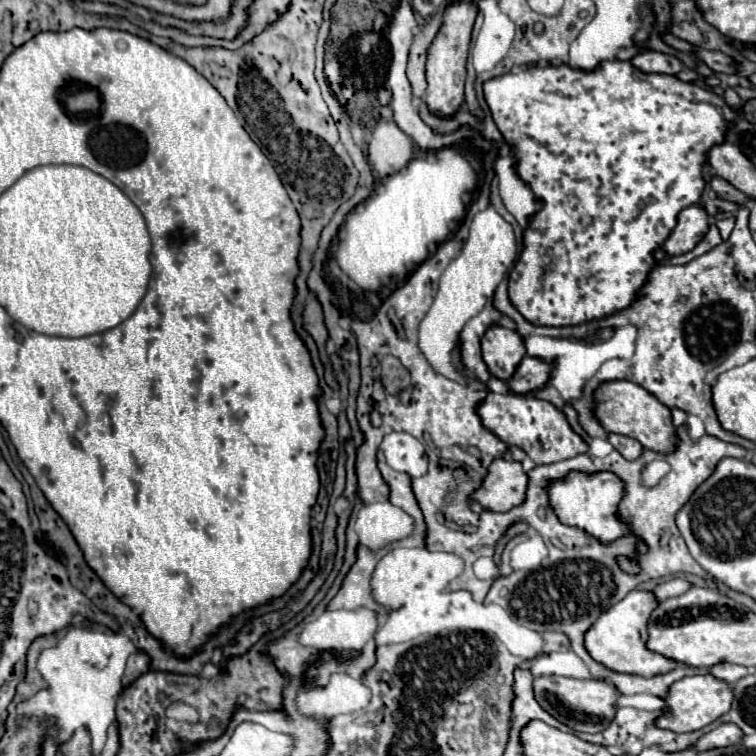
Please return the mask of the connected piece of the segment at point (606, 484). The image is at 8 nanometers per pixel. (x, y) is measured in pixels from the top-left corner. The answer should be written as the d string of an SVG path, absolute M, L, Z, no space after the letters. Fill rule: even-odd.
M569 471L563 479L549 481L545 491L547 491L553 513L557 515L557 519L563 525L577 527L577 529L589 533L591 537L595 537L603 545L609 545L609 543L617 541L619 537L631 535L629 525L619 519L619 503L623 501L623 497L627 493L625 481L621 477L617 477L615 473L611 473L611 471L599 471L599 473Z

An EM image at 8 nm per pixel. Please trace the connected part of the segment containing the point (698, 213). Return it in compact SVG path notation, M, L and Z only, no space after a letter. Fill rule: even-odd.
M691 205L683 209L677 217L677 227L671 237L663 243L663 249L669 255L683 255L691 251L703 235L709 231L709 215L701 205Z

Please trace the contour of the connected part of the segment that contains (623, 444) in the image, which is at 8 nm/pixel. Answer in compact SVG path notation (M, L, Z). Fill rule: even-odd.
M609 433L607 439L609 439L609 443L611 443L611 445L613 445L625 459L635 459L635 457L639 457L641 451L643 451L641 443L635 441L635 439L631 439L631 437L627 437L627 435Z

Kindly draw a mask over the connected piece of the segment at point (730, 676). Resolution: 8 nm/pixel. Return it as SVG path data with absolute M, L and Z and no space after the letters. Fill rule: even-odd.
M723 663L723 665L715 665L715 669L711 669L711 675L721 679L721 681L727 681L727 683L735 683L739 681L741 677L747 675L747 667L743 665L733 665L733 663Z

